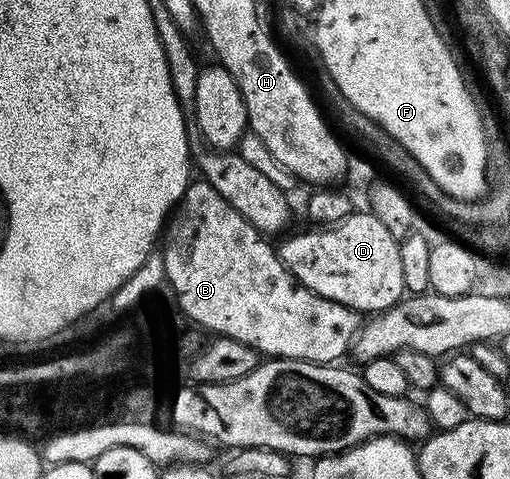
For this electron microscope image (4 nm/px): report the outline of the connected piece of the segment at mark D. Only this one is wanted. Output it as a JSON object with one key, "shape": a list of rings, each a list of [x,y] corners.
{"shape":[[[353,211],[345,221],[331,227],[308,227],[304,233],[304,253],[308,256],[308,278],[306,284],[311,293],[331,301],[342,303],[348,309],[355,309],[364,315],[383,313],[394,308],[405,296],[402,283],[402,255],[400,242],[396,241],[390,229],[376,219],[369,211]]]}

